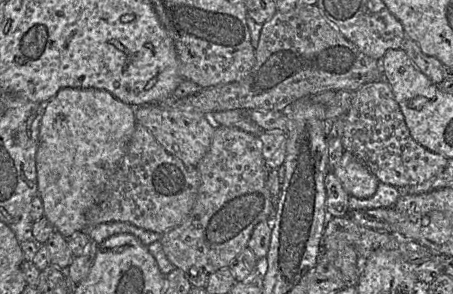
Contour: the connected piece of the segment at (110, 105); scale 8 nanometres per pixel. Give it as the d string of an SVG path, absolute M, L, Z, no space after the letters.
M63 88L43 106L36 152L37 194L43 204L43 216L66 239L87 225L88 211L118 168L135 131L135 111L136 107L97 88Z

